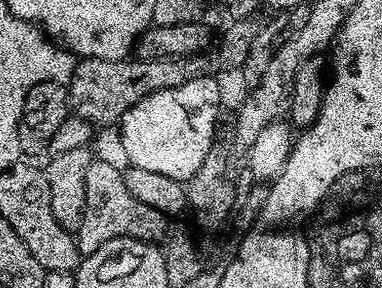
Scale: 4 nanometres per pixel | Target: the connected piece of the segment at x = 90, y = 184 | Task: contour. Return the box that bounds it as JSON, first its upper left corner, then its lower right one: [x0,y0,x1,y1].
[74,159,169,257]

